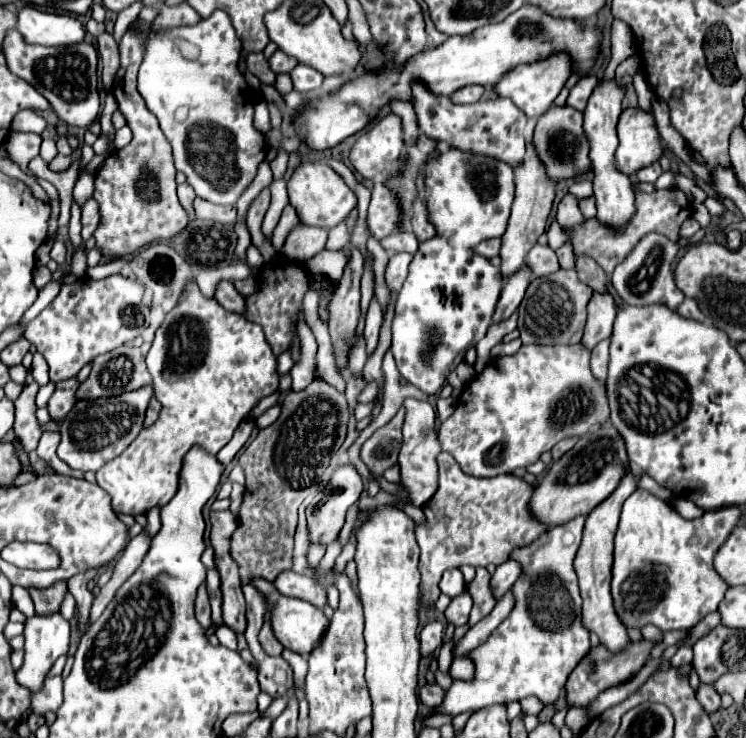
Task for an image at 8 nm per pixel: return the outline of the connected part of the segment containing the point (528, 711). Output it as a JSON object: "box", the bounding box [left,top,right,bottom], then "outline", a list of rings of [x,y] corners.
{"box":[519,697,543,715],"outline":[[[525,697],[519,701],[525,715],[537,715],[543,709],[543,703],[537,697]]]}

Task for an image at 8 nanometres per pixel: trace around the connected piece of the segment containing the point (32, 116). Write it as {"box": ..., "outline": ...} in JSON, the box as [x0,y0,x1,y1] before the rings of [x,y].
{"box":[11,109,47,135],"outline":[[[23,109],[11,121],[11,131],[19,131],[19,133],[39,133],[41,135],[45,127],[47,127],[47,121],[31,109]]]}

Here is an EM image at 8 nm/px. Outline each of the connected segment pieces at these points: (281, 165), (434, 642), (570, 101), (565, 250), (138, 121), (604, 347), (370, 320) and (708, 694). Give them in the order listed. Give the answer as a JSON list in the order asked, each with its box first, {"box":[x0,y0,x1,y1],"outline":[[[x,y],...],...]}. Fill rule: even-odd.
[{"box":[271,147,289,181],"outline":[[[279,147],[277,149],[277,157],[271,161],[273,181],[277,181],[277,179],[281,179],[285,175],[285,171],[287,171],[287,159],[289,159],[289,153],[283,147]]]},{"box":[419,621,443,657],"outline":[[[439,621],[427,623],[419,635],[419,641],[421,641],[421,655],[423,657],[433,655],[443,643],[443,623]]]},{"box":[567,75,599,111],"outline":[[[589,75],[589,77],[583,77],[577,81],[577,85],[571,89],[569,97],[567,97],[567,105],[575,107],[577,111],[583,111],[587,107],[587,101],[593,93],[593,89],[597,87],[599,79],[595,75]]]},{"box":[556,243,575,269],"outline":[[[566,243],[556,251],[556,255],[559,260],[560,267],[562,269],[571,269],[575,266],[575,258],[573,254],[573,249],[570,243]]]},{"box":[93,23,189,259],"outline":[[[131,23],[119,41],[121,67],[115,77],[113,95],[121,113],[127,119],[127,125],[133,131],[133,141],[127,147],[113,151],[113,155],[105,161],[105,165],[101,167],[101,171],[97,171],[95,177],[93,197],[101,207],[101,225],[95,233],[95,241],[99,253],[107,259],[121,259],[155,241],[171,239],[189,223],[189,215],[175,193],[177,171],[173,167],[171,145],[165,139],[159,121],[147,109],[143,97],[137,91],[137,69],[145,53],[147,37],[149,33],[145,25],[137,23],[135,29],[135,23]]]},{"box":[591,339,609,383],"outline":[[[609,339],[601,341],[591,351],[591,373],[601,383],[605,383],[605,377],[607,377],[607,359],[609,359]]]},{"box":[363,297,383,353],"outline":[[[373,297],[369,303],[369,309],[367,309],[367,315],[365,315],[365,331],[363,331],[365,343],[367,343],[367,353],[373,353],[373,349],[377,347],[381,321],[383,321],[383,311],[381,311],[377,297]]]},{"box":[697,683,721,713],"outline":[[[699,683],[697,699],[699,699],[699,703],[705,707],[707,713],[717,711],[719,705],[721,705],[721,697],[719,697],[719,693],[715,693],[713,685],[703,685],[703,683]]]}]

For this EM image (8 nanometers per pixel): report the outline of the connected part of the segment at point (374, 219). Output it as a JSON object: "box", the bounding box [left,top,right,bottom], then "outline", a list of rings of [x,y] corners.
{"box":[367,181,399,239],"outline":[[[375,181],[367,221],[377,239],[387,237],[397,225],[399,211],[397,211],[397,201],[393,199],[395,199],[393,193],[381,181]]]}

